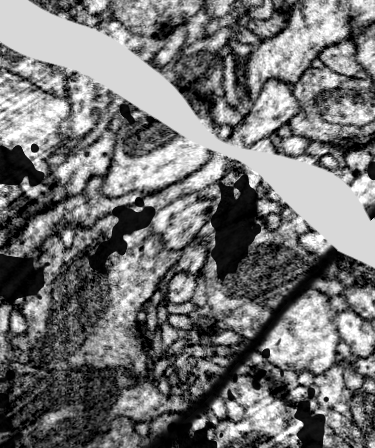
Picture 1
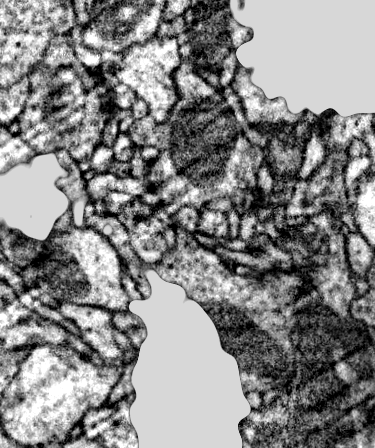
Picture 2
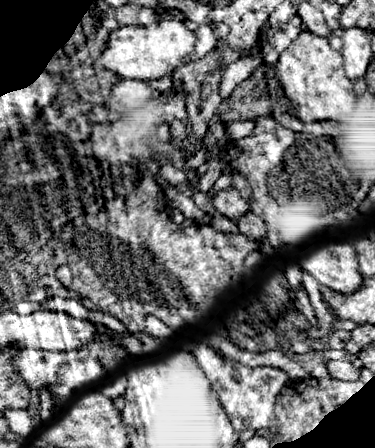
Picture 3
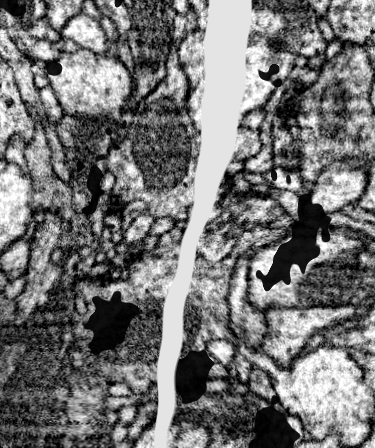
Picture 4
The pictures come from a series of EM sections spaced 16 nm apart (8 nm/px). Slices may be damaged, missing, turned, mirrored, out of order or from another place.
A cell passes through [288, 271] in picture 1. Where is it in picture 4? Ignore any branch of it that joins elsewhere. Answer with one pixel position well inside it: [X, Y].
[160, 162]

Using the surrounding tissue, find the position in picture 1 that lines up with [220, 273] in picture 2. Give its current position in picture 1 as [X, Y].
[135, 298]

